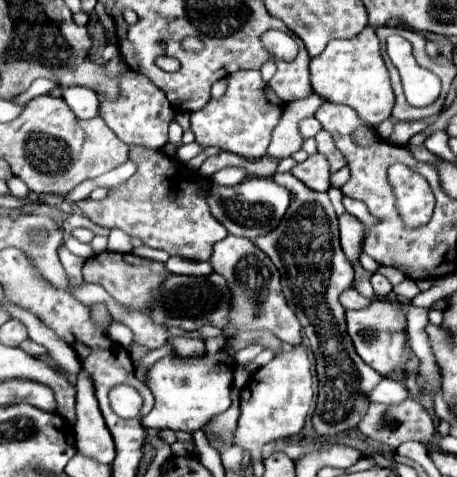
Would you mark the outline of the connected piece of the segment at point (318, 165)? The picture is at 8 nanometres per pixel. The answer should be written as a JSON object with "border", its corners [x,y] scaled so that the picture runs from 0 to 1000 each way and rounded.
{"border":[[[685,323],[676,327],[667,340],[650,344],[641,356],[637,356],[641,369],[650,369],[667,390],[676,390],[681,398],[694,398],[694,403],[711,403],[720,398],[720,340],[707,323]]]}

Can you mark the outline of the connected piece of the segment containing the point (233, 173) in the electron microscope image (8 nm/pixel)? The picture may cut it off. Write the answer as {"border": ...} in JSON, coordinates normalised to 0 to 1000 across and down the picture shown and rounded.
{"border":[[[488,352],[475,365],[466,365],[462,377],[479,382],[479,386],[492,386],[492,390],[514,390],[527,377],[536,377],[536,369],[540,369],[540,361],[532,352]]]}

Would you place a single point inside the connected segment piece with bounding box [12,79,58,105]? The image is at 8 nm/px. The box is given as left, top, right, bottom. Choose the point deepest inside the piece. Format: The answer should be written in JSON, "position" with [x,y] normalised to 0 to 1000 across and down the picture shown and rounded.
{"position":[90,180]}

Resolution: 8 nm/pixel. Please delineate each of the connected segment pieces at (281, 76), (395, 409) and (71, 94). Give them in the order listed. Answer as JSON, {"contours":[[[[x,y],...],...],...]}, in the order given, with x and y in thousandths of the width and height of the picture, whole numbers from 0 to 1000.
{"contours":[[[[654,84],[654,117],[646,130],[611,130],[606,126],[606,151],[593,168],[593,184],[619,214],[641,214],[654,205],[676,201],[685,189],[676,180],[676,113]]],[[[904,834],[882,839],[882,847],[873,851],[838,851],[838,847],[812,847],[803,868],[790,876],[790,885],[781,889],[781,901],[790,910],[799,910],[803,918],[851,935],[851,939],[869,939],[891,922],[908,922],[908,927],[926,927],[934,935],[947,935],[947,918],[952,918],[952,885],[939,872],[939,864],[930,860],[926,847],[912,847]]],[[[186,180],[138,184],[138,210],[151,218],[151,226],[164,235],[173,252],[208,247],[217,235],[212,197],[199,184],[186,184]]]]}

